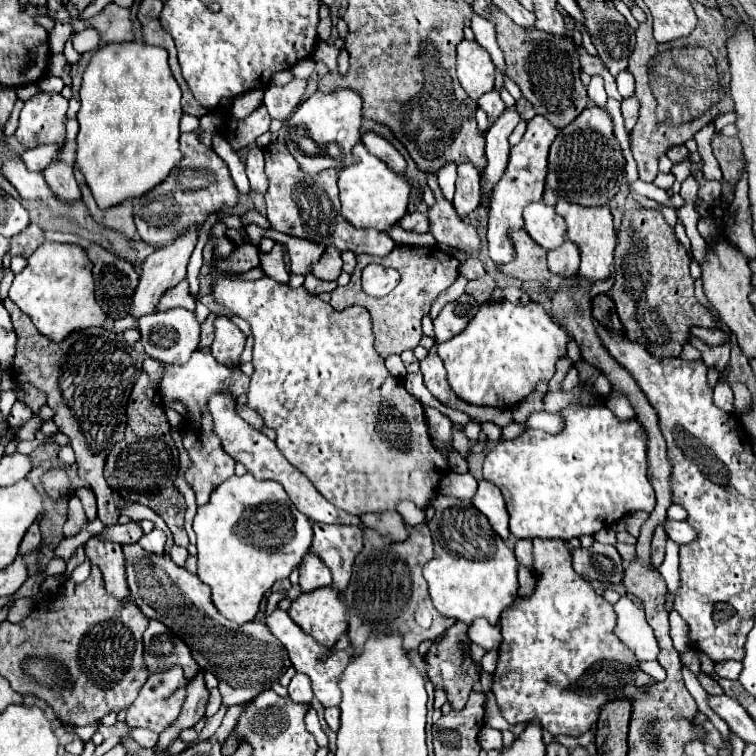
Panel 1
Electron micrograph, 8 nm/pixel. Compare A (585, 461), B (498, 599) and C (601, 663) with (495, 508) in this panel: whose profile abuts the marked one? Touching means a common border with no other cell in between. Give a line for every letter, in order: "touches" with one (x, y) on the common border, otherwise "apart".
A: touches (503, 500)
B: touches (487, 520)
C: apart

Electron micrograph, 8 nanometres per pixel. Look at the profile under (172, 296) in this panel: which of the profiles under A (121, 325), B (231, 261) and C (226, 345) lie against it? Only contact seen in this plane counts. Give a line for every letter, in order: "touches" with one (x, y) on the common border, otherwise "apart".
A: apart
B: apart
C: apart

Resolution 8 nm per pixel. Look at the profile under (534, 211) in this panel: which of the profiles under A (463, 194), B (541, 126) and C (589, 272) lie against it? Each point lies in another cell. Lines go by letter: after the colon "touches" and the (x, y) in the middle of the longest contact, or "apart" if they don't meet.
A: apart
B: touches (525, 207)
C: touches (563, 220)

